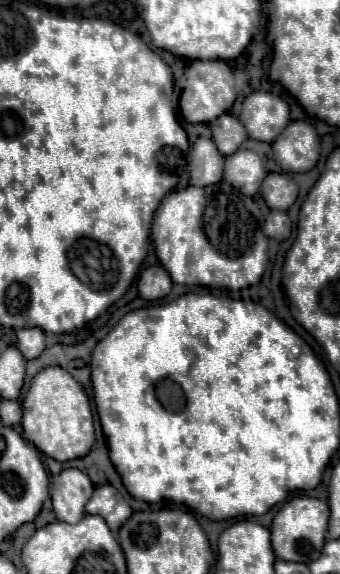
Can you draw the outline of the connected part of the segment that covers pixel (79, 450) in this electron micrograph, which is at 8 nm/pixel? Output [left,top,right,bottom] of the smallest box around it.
[23,366,95,462]

